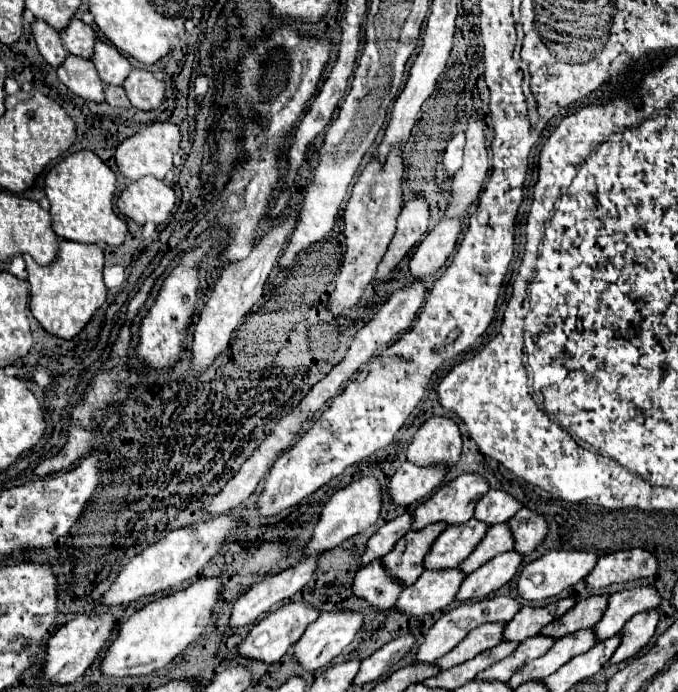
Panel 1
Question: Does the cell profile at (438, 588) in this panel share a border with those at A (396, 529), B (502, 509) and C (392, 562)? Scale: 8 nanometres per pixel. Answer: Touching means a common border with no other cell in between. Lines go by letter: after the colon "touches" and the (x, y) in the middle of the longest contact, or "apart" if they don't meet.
A: apart
B: apart
C: touches (416, 580)

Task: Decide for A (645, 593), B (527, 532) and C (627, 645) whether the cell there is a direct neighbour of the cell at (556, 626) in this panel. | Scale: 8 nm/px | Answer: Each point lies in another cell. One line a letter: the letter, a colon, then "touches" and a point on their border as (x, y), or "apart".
A: touches (604, 612)
B: apart
C: apart

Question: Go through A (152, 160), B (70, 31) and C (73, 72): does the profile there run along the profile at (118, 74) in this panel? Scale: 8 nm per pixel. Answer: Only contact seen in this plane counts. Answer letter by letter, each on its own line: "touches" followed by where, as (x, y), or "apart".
A: apart
B: touches (93, 47)
C: touches (97, 72)

